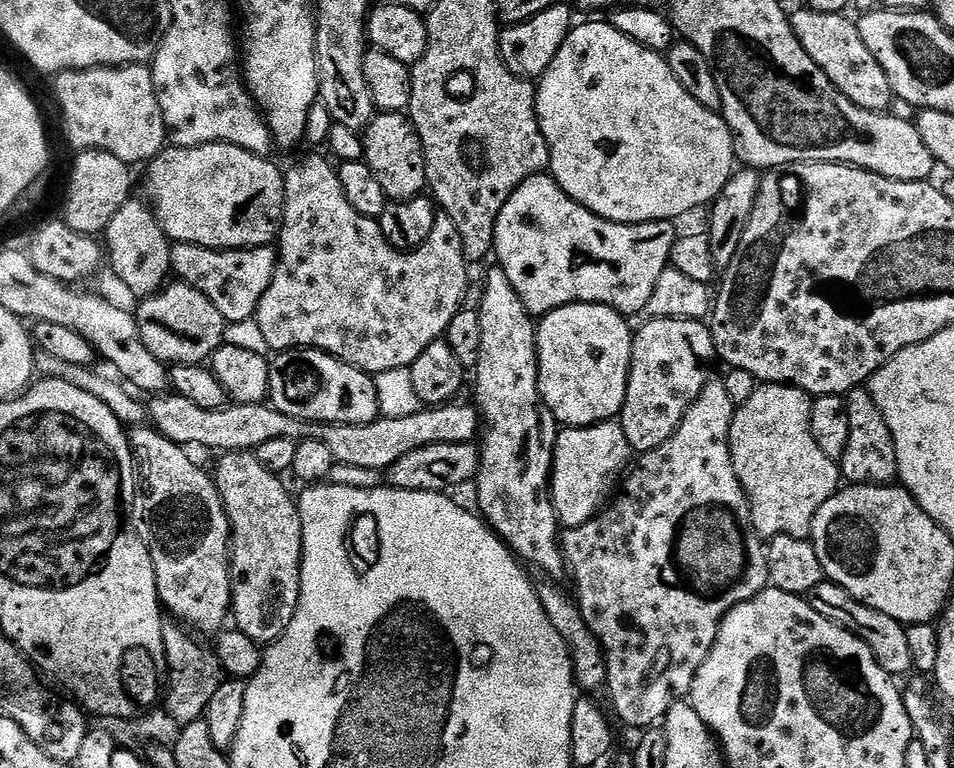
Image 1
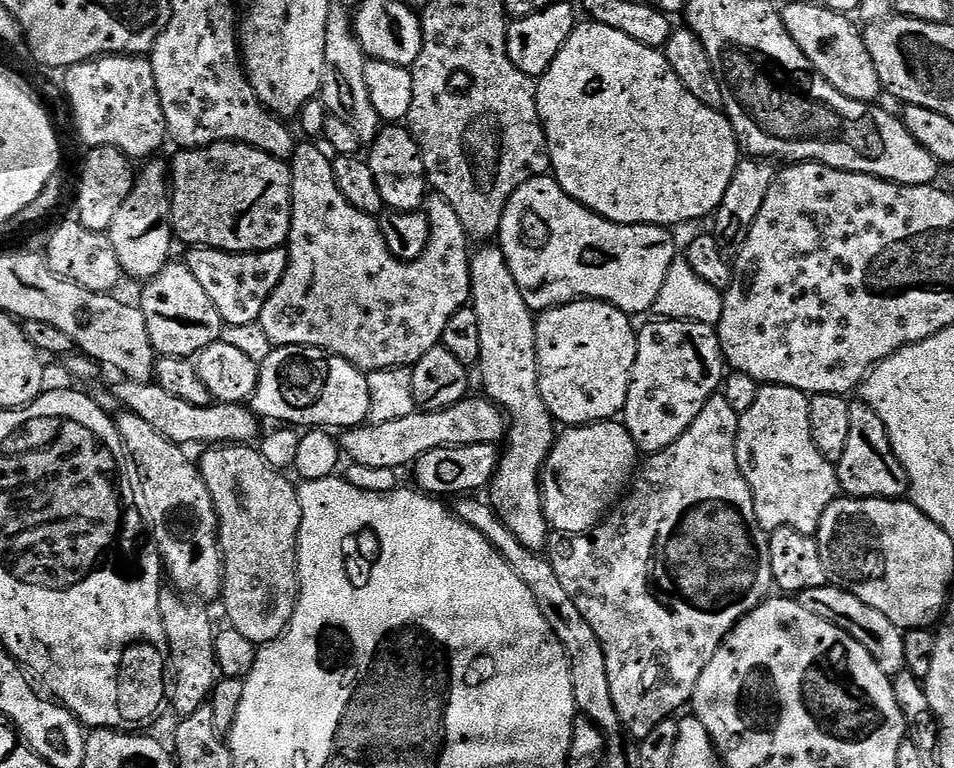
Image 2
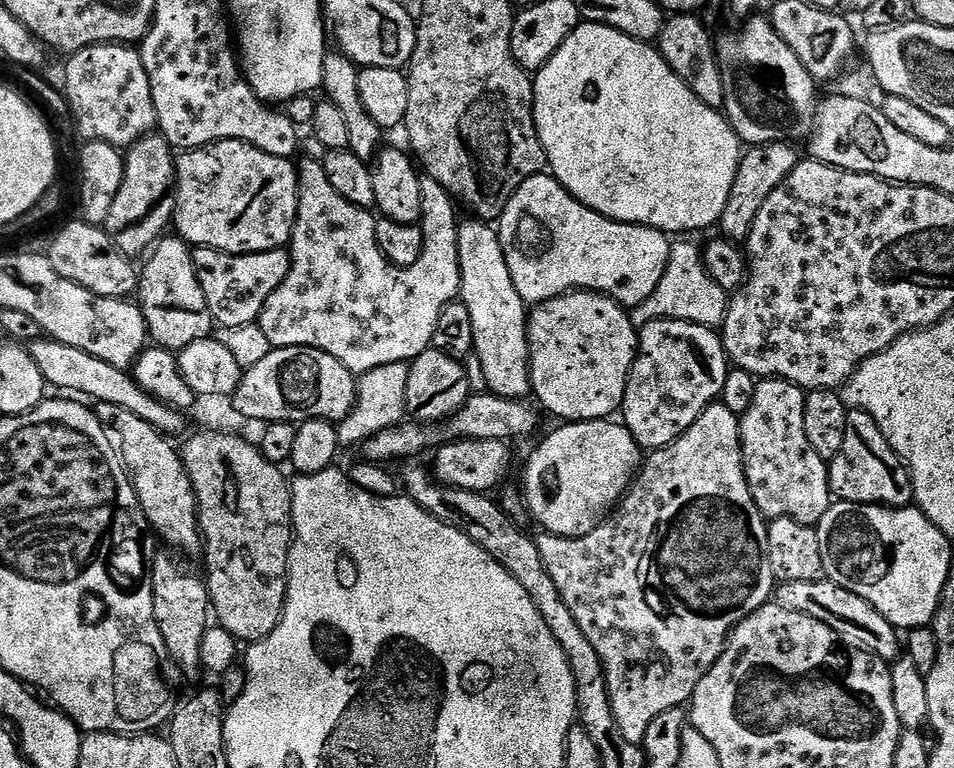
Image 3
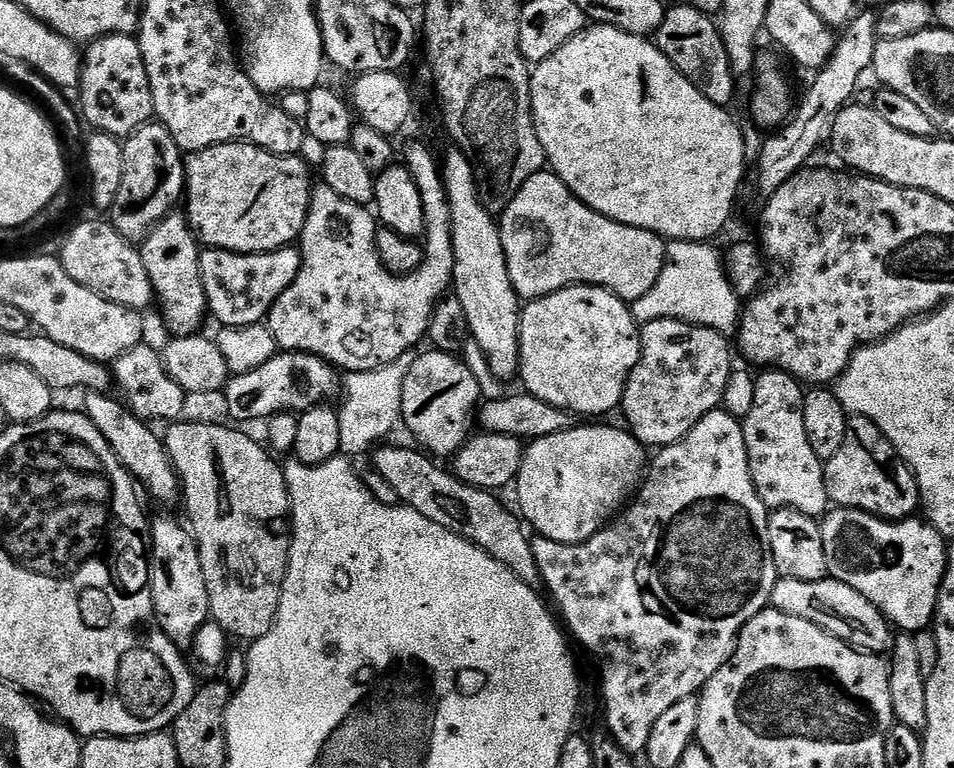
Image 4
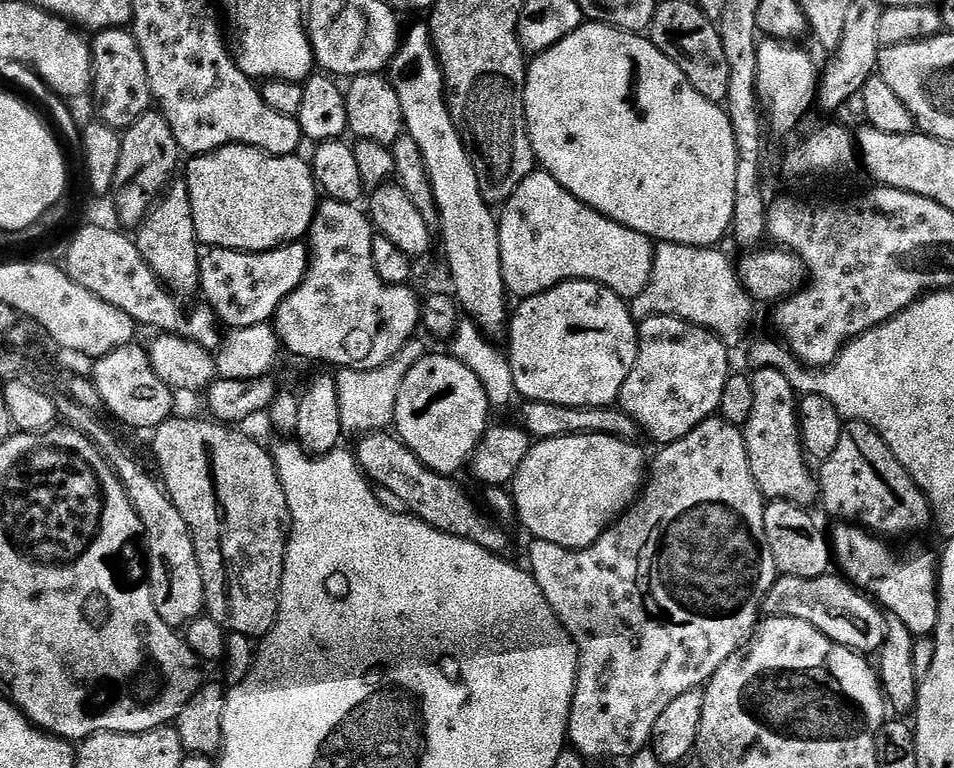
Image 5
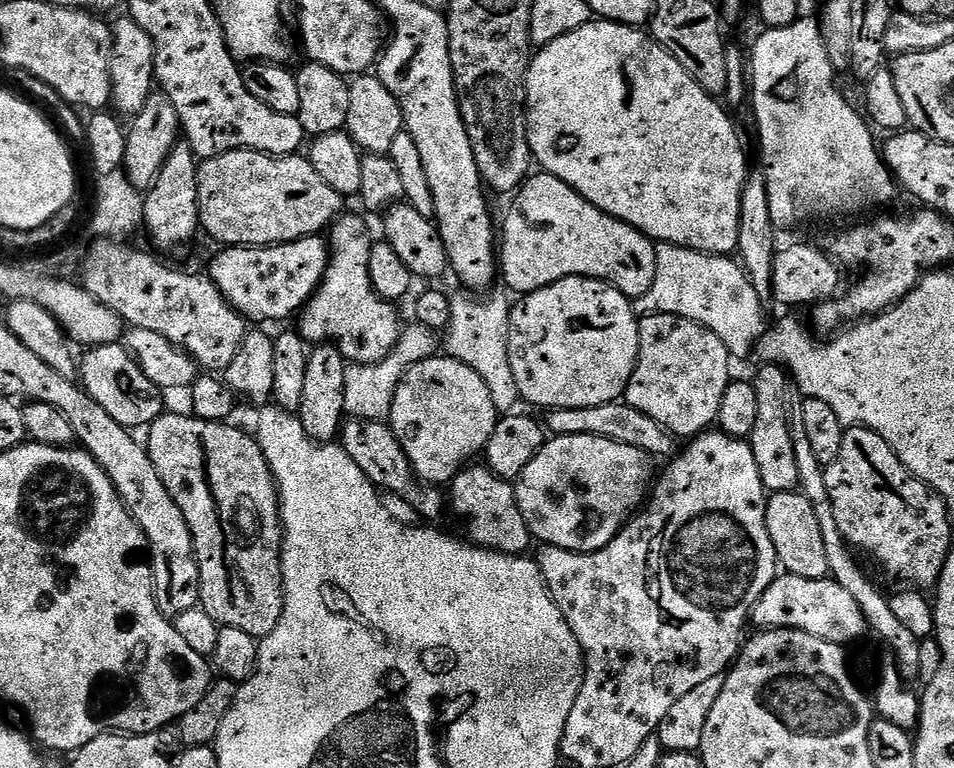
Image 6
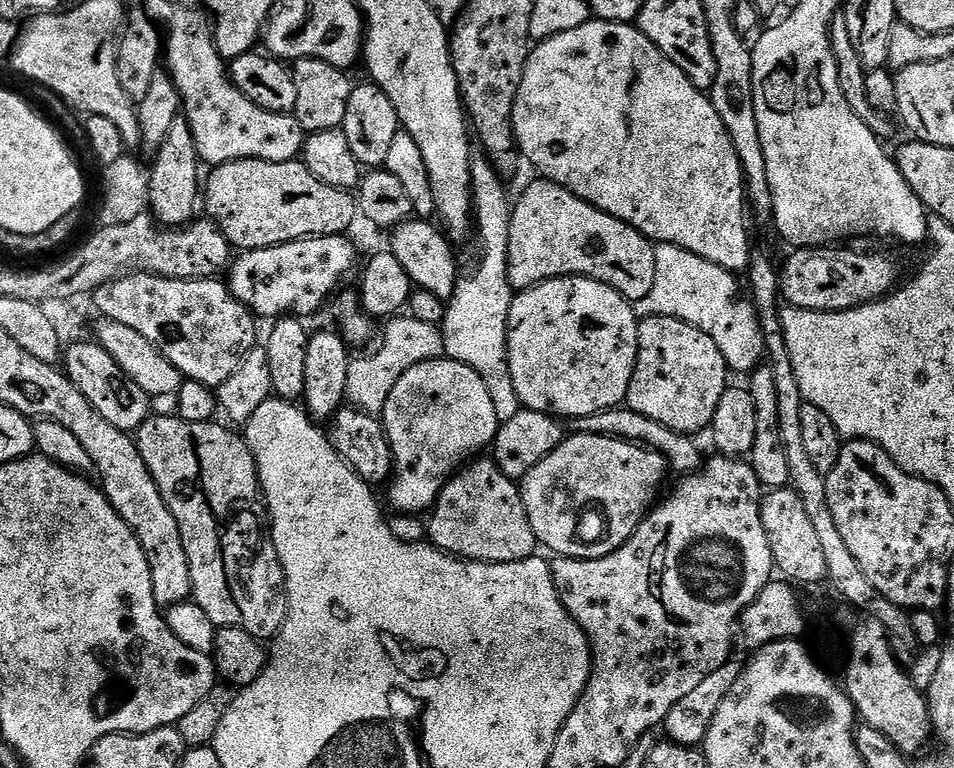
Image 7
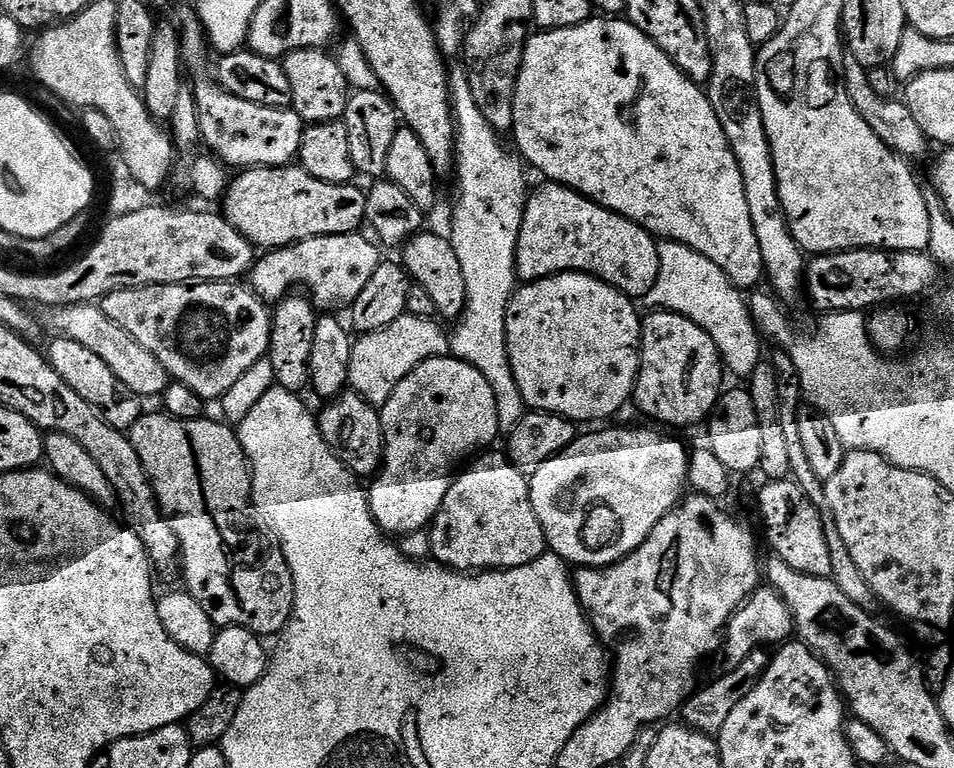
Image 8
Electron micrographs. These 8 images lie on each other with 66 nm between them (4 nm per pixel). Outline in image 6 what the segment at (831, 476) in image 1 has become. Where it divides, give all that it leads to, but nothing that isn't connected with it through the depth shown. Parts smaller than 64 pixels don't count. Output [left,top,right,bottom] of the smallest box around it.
[750,364,800,493]

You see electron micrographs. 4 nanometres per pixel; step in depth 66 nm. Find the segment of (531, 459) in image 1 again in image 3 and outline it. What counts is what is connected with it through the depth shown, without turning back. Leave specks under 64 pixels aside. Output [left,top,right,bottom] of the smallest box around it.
[458,218,532,400]

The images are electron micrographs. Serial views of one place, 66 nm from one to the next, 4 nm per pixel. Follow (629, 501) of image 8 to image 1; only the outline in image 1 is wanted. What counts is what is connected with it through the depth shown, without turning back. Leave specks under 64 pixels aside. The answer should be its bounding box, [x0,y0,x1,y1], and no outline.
[550,423,633,528]

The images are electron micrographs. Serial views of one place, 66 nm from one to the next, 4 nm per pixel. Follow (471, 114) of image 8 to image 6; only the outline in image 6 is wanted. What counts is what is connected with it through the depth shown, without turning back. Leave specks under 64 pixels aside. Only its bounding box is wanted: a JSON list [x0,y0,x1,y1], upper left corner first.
[442,291,521,414]

